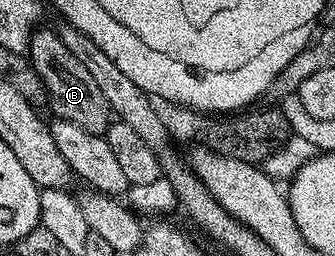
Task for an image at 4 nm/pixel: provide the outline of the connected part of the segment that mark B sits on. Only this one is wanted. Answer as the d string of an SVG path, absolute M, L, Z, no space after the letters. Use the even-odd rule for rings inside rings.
M38 27L29 40L27 55L29 63L35 66L39 78L43 78L45 83L45 89L49 95L48 111L53 111L52 115L56 119L71 122L75 126L79 126L79 130L87 130L92 136L105 136L111 123L111 109L107 98L103 98L103 90L99 90L95 78L91 78L91 70L87 70L87 66L83 66L83 62L79 62L79 58L75 58L75 54L71 54L71 50L67 50L67 46L63 46L60 35L54 29L52 32L49 28Z

